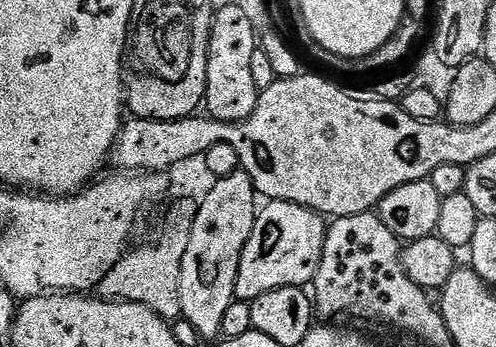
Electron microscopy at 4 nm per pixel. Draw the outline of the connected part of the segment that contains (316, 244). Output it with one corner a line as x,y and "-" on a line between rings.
268,201
265,205
258,211
251,236
241,254
235,284
238,301
251,301
273,288
308,287
314,281
324,254
328,225
322,215
288,201

